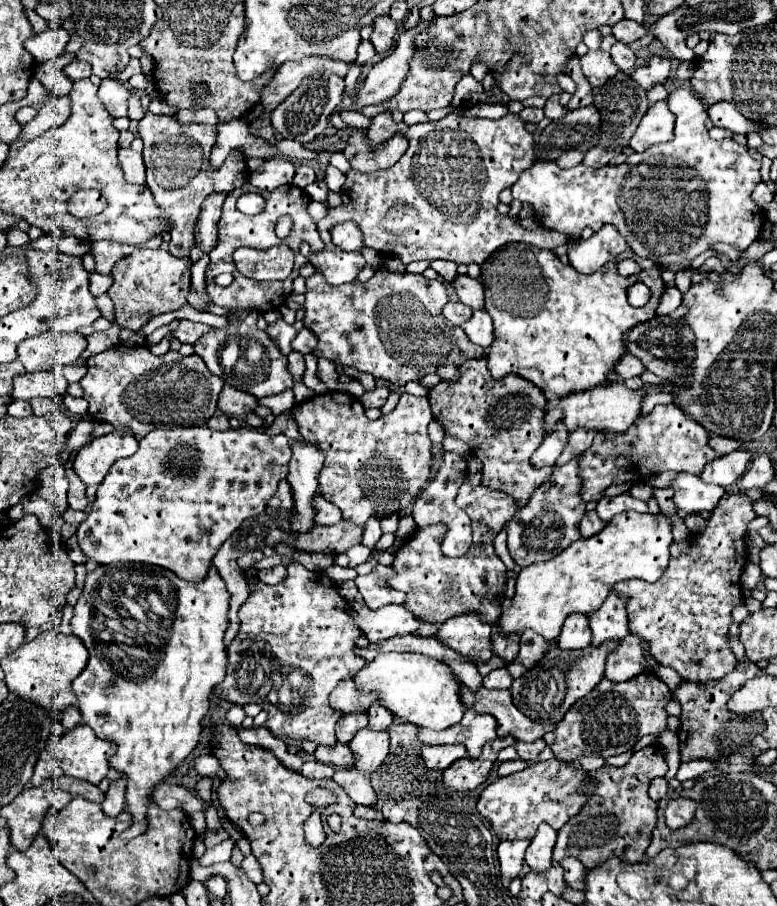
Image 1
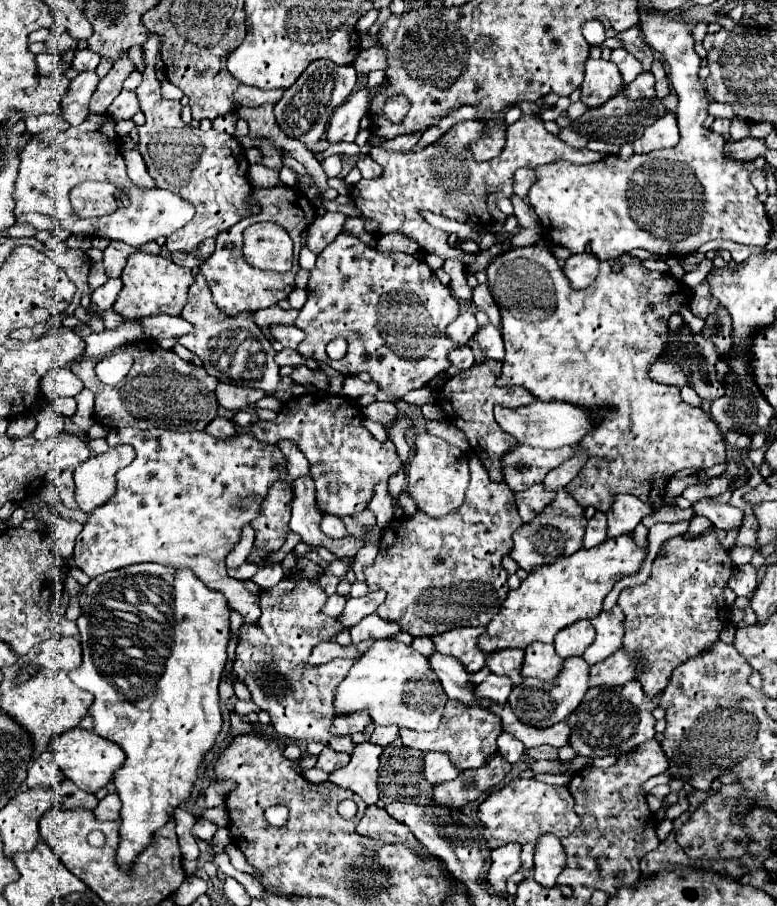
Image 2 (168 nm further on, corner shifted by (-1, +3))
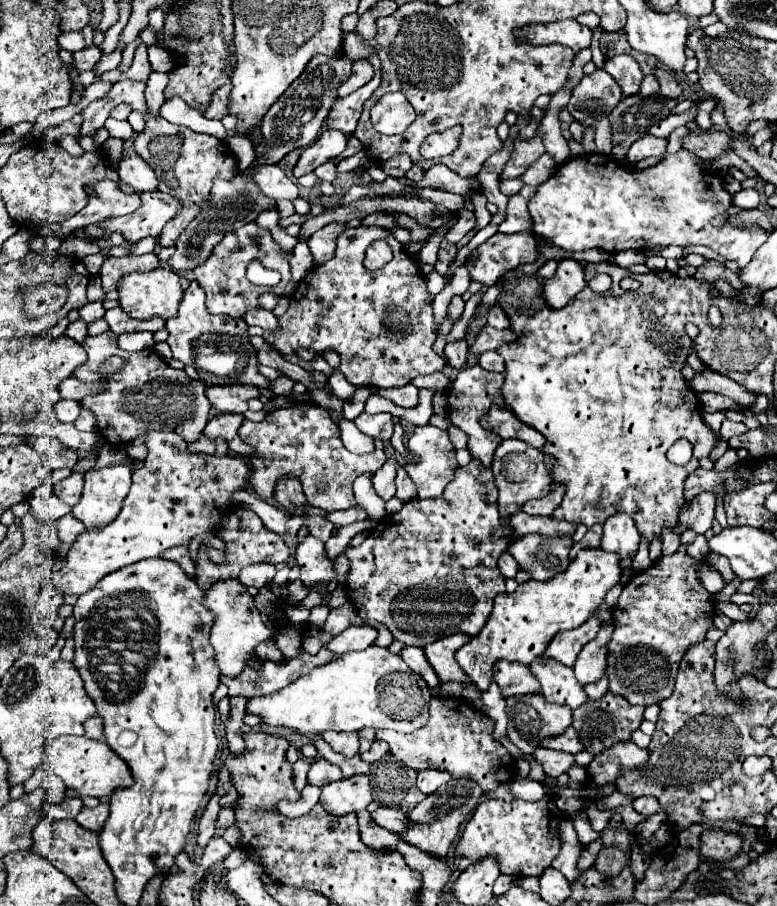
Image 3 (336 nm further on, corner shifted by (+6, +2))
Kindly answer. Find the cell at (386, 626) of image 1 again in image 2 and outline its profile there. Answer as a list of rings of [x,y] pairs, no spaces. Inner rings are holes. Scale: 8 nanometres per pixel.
[[[369,614],[357,626],[353,626],[349,632],[351,632],[351,640],[357,644],[357,642],[363,642],[369,638],[375,638],[375,640],[393,638],[395,634],[399,634],[399,626],[381,620],[377,614]]]

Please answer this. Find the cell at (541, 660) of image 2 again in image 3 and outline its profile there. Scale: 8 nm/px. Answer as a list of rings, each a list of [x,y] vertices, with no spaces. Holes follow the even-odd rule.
[[[538,657],[538,659],[534,659],[534,663],[530,663],[528,669],[540,681],[542,695],[550,703],[568,705],[568,707],[576,709],[588,699],[582,685],[574,679],[572,667],[566,667],[566,665],[558,663],[556,659]]]

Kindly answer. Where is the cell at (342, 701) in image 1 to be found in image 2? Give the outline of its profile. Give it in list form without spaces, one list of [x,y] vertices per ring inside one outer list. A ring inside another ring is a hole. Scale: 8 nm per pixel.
[[[349,714],[349,718],[335,718],[329,732],[335,736],[353,736],[361,732],[369,722],[371,718],[365,714]]]

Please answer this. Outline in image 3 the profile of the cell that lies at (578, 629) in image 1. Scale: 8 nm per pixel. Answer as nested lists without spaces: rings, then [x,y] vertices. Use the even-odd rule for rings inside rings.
[[[596,613],[596,615],[592,615],[586,623],[582,623],[582,627],[576,627],[576,629],[572,629],[572,631],[562,631],[562,633],[558,633],[558,635],[550,641],[544,657],[554,657],[554,659],[560,661],[562,665],[572,667],[574,661],[576,661],[576,657],[578,657],[578,653],[582,651],[582,647],[596,637],[598,627],[600,627],[600,617],[598,617],[598,613]]]

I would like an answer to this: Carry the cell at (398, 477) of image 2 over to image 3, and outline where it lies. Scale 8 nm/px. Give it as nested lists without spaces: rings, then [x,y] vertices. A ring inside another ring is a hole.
[[[362,413],[354,419],[356,427],[374,437],[374,439],[380,439],[384,443],[384,453],[386,457],[390,459],[394,455],[394,447],[390,445],[390,437],[392,437],[392,415],[390,413],[378,413],[378,415],[368,415],[368,413]]]

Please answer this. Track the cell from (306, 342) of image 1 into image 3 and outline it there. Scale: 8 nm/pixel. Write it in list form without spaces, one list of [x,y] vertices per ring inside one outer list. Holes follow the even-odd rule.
[[[252,309],[244,315],[244,321],[248,325],[258,325],[262,327],[264,331],[278,331],[278,319],[272,311],[266,311],[266,309]]]

